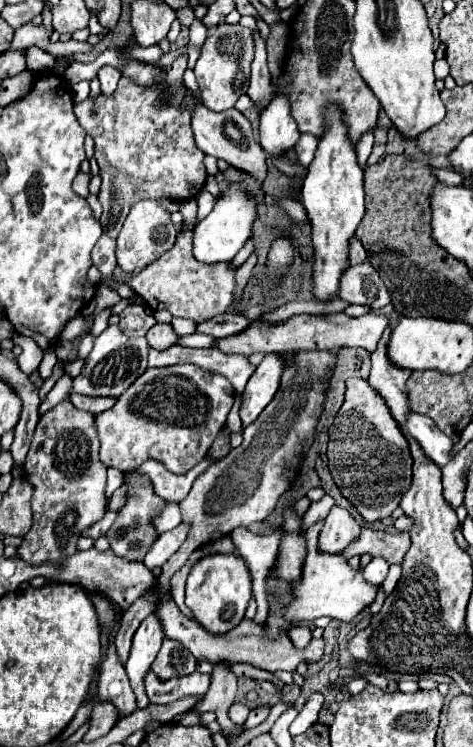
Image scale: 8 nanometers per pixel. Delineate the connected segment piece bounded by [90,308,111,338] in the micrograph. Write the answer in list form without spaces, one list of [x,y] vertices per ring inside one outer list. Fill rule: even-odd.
[[[106,308],[102,312],[100,312],[93,323],[93,327],[90,333],[96,338],[98,337],[107,327],[108,320],[111,316],[111,308]]]

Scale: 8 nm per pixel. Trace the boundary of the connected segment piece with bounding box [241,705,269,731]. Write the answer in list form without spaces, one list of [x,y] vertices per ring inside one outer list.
[[[263,705],[263,707],[255,707],[251,713],[249,713],[249,717],[247,717],[247,721],[243,723],[243,731],[245,729],[253,729],[253,727],[257,727],[257,725],[261,725],[265,719],[267,719],[267,715],[269,715],[269,707],[267,705]]]

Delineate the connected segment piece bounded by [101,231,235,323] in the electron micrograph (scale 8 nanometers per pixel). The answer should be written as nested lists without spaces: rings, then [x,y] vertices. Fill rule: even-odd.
[[[185,231],[177,235],[177,241],[173,249],[163,253],[157,261],[147,265],[143,271],[127,277],[127,279],[105,279],[101,277],[101,283],[109,289],[115,289],[119,283],[129,285],[153,311],[167,309],[173,317],[187,317],[195,323],[213,319],[215,315],[225,313],[225,309],[233,303],[233,289],[235,289],[235,269],[229,267],[229,263],[215,263],[205,265],[193,259],[191,253],[191,237],[193,231]]]

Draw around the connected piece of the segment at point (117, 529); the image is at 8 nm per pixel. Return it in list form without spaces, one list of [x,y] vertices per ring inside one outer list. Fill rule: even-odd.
[[[133,471],[125,473],[125,481],[133,487],[133,493],[129,495],[125,507],[119,511],[119,517],[117,521],[111,525],[111,529],[107,531],[107,539],[109,539],[109,545],[111,549],[119,555],[119,557],[125,557],[129,561],[139,561],[145,557],[145,553],[149,551],[149,547],[153,545],[153,541],[157,539],[155,531],[153,531],[153,515],[157,515],[157,511],[161,511],[161,507],[165,505],[161,497],[157,497],[153,493],[153,485],[147,477],[143,475],[135,475]]]

